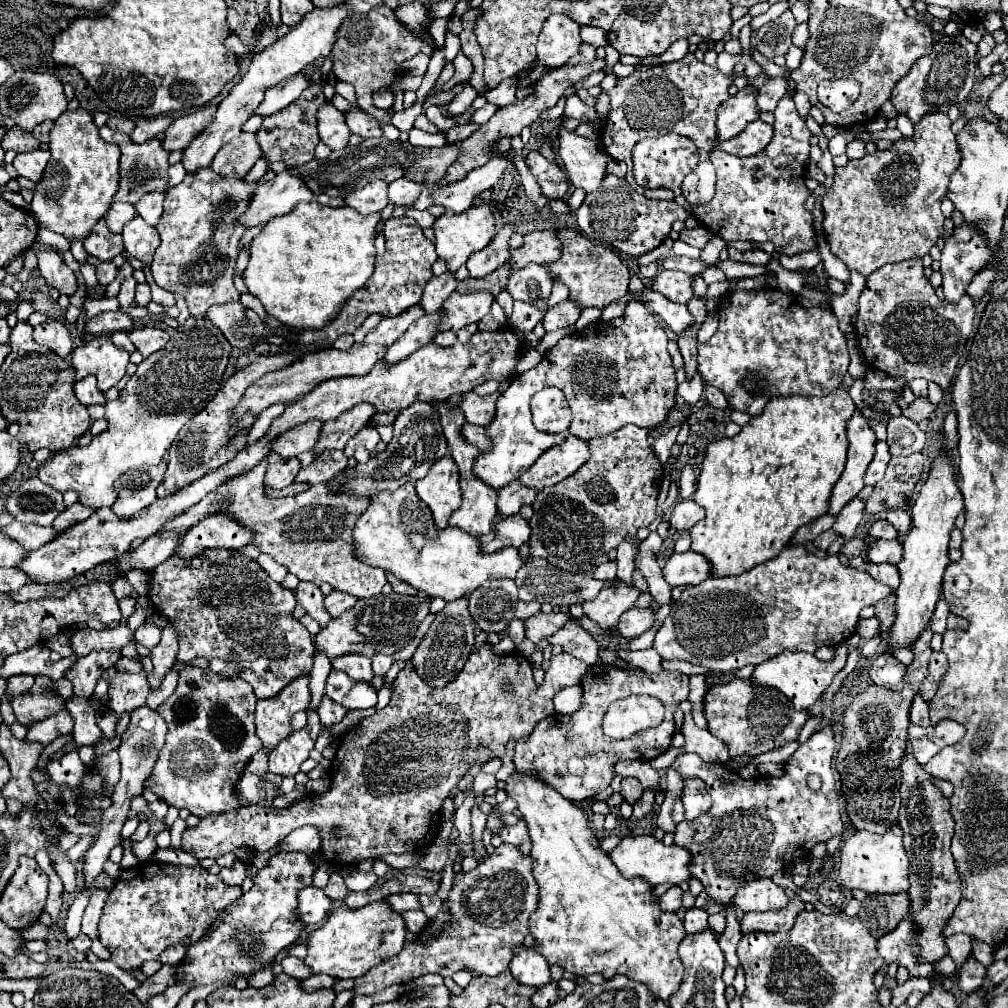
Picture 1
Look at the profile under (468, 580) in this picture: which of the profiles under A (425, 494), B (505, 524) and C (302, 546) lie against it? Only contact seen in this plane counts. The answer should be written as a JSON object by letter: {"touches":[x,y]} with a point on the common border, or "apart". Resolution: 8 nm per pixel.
{"A":{"touches":[428,507]},"B":{"touches":[497,549]},"C":{"touches":[356,544]}}

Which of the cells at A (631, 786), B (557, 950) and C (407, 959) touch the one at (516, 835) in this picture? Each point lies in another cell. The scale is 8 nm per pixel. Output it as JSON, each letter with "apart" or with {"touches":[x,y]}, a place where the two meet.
{"A":"apart","B":{"touches":[528,833]},"C":{"touches":[516,847]}}

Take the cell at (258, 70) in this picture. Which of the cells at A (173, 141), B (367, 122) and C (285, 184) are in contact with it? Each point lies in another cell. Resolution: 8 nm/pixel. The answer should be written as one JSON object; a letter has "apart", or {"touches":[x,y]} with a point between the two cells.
{"A":{"touches":[203,129]},"B":"apart","C":"apart"}

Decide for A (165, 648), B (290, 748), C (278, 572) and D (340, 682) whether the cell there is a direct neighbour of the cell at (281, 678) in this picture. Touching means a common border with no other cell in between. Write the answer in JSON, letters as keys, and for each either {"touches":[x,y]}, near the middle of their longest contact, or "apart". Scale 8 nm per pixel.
{"A":{"touches":[176,638]},"B":"apart","C":{"touches":[266,572]},"D":"apart"}

